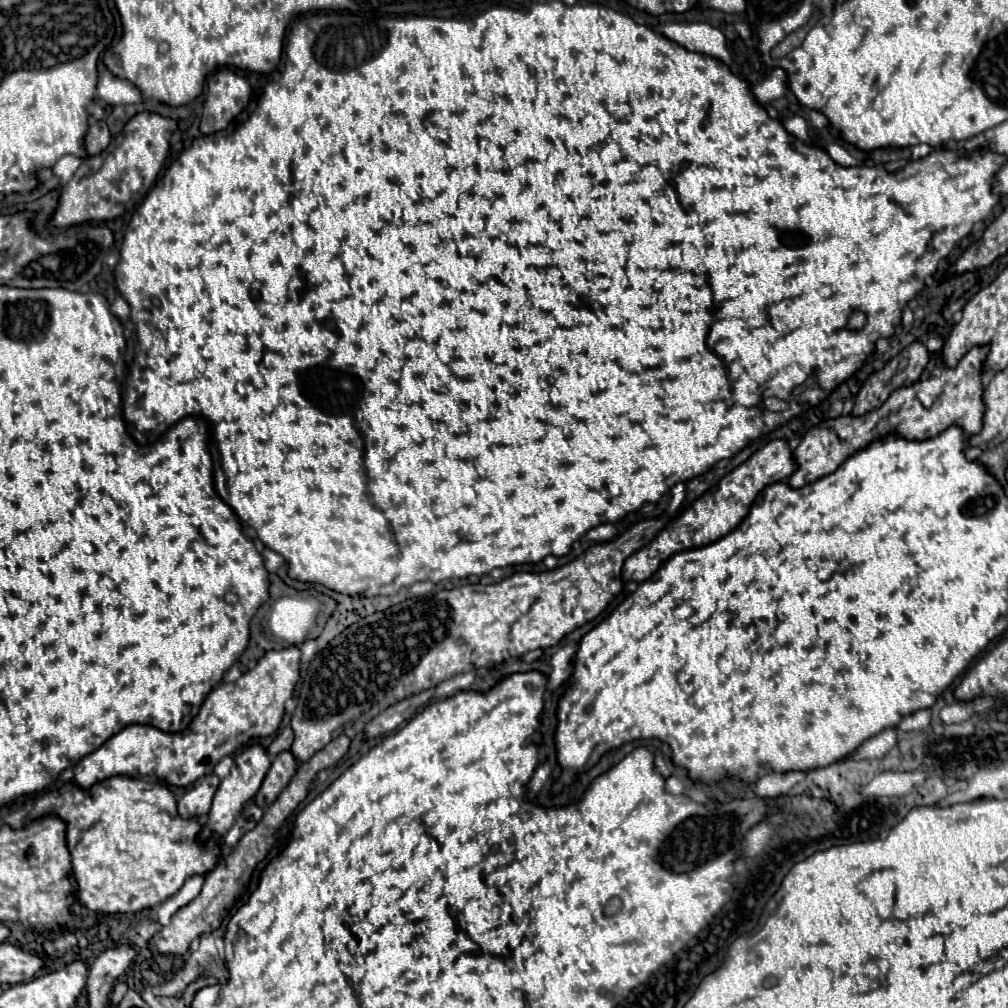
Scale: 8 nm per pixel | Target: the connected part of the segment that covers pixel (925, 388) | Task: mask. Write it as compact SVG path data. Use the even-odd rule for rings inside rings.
M989 345L973 347L953 369L943 369L941 377L919 379L913 385L895 389L889 399L879 407L861 417L843 415L837 419L829 419L813 427L805 433L801 445L795 449L795 459L799 469L789 477L789 485L793 489L805 487L829 473L833 473L847 457L867 447L871 441L885 437L889 433L897 433L905 439L929 439L939 435L951 425L963 427L967 435L975 435L983 429L985 401L983 401L983 365L989 355Z

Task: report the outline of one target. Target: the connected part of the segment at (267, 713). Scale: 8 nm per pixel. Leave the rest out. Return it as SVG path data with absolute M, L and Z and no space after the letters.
M287 647L265 653L257 665L243 673L235 683L217 685L199 709L199 715L181 733L163 733L151 725L129 725L113 735L101 749L89 753L75 765L75 781L89 787L113 775L127 777L159 777L171 785L187 787L209 775L225 755L233 755L253 737L273 735L285 715L285 701L291 699L299 681L301 649Z

